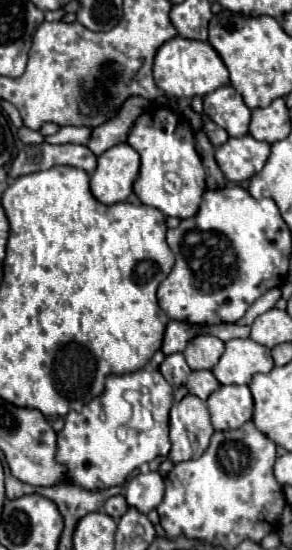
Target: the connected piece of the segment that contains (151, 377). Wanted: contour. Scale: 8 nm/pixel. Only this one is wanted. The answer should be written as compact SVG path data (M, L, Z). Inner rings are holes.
M137 370L137 372L131 372L131 374L111 374L107 376L105 380L105 390L101 396L93 398L91 402L87 402L81 410L71 410L67 416L65 416L65 426L63 430L57 432L57 454L55 454L55 460L57 464L61 464L65 468L63 472L63 480L73 484L73 486L81 486L85 490L95 490L95 486L99 484L105 484L103 488L111 488L111 486L121 486L127 476L137 470L141 464L145 462L151 462L155 456L159 454L167 454L169 448L171 448L171 442L169 442L169 408L171 408L171 402L173 402L173 394L171 394L171 386L167 384L167 380L161 376L159 370ZM127 390L135 390L135 392L143 392L143 394L149 394L149 404L151 406L151 416L153 416L153 428L143 432L143 430L131 430L127 440L119 440L117 438L117 428L119 426L125 426L129 420L131 420L131 404L123 398L123 394Z

